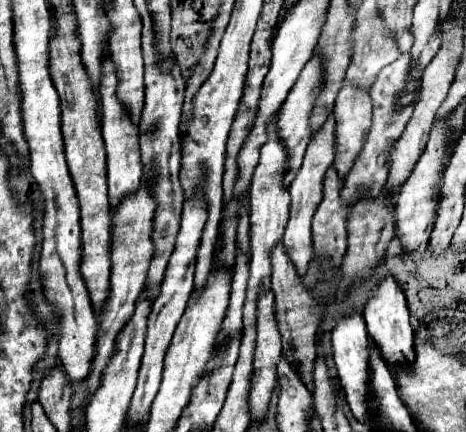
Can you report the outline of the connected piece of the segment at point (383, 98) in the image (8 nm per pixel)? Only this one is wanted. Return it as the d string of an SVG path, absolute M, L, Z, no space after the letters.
M409 53L401 55L397 61L393 61L391 65L387 65L379 73L379 77L377 77L377 81L375 81L375 85L371 89L373 127L371 127L371 131L367 135L367 141L365 141L365 147L363 147L359 159L355 161L353 169L349 171L347 179L345 179L345 185L343 185L343 203L347 207L353 207L357 201L367 199L371 195L379 197L383 193L383 187L385 187L385 181L387 181L387 159L389 159L389 153L391 153L395 141L401 137L401 133L403 133L403 129L405 129L405 125L407 125L407 121L409 121L409 117L413 113L413 107L415 107L415 103L411 103L405 109L397 109L397 105L395 105L399 93L407 85L407 79L409 79L407 77L409 75L407 69L409 69L409 65L411 65Z

